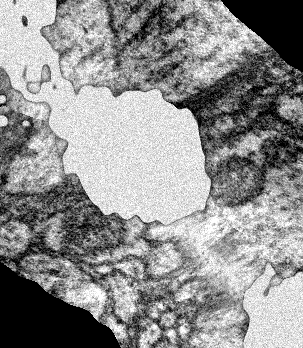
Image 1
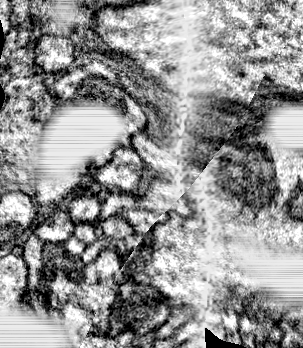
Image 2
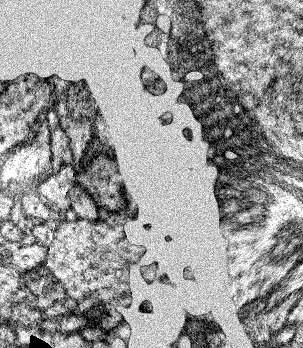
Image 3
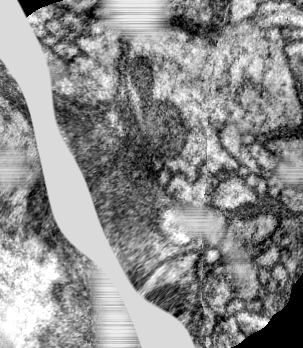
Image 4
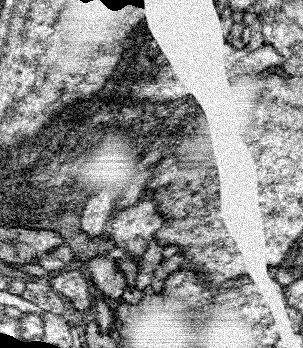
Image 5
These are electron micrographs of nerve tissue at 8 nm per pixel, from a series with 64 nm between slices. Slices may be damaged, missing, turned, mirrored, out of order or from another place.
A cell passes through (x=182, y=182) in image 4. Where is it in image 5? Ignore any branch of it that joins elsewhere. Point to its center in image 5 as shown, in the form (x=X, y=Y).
(x=134, y=228)

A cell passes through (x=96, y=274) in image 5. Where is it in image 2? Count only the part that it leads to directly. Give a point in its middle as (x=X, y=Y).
(x=125, y=173)

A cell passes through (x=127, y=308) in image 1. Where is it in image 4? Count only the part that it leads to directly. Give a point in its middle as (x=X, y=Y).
(x=240, y=231)

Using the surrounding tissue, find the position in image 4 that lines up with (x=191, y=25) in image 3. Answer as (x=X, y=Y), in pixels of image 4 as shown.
(x=87, y=324)

